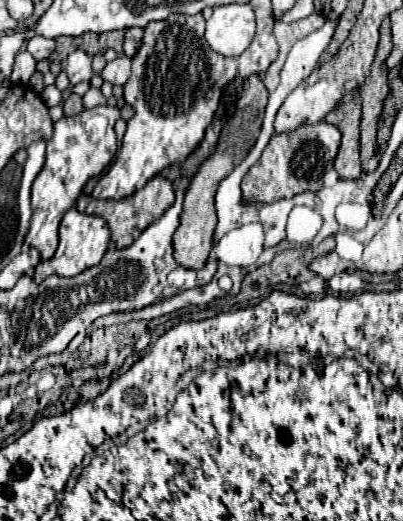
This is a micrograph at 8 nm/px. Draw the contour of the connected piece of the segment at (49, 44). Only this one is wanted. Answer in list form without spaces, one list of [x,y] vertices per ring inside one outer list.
[[[33,36],[27,40],[27,52],[31,52],[35,60],[47,60],[53,50],[55,50],[55,40],[43,36]]]

